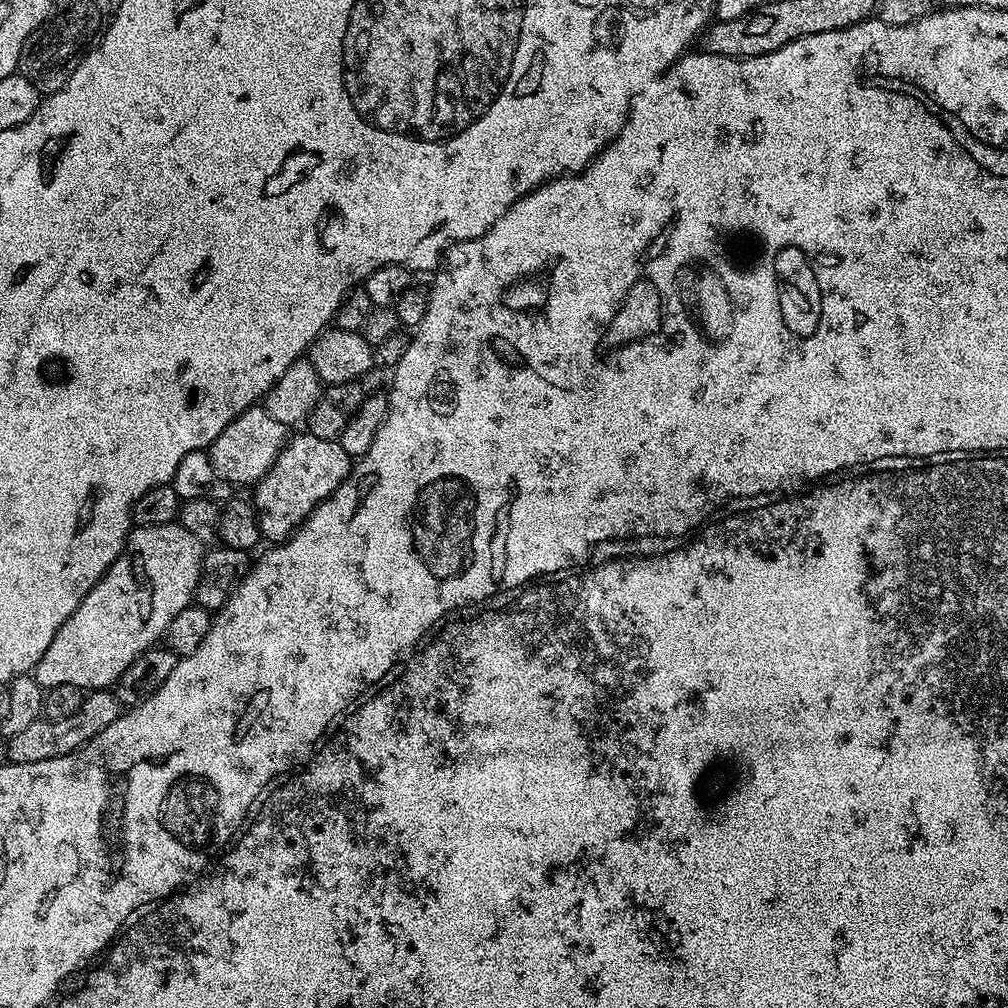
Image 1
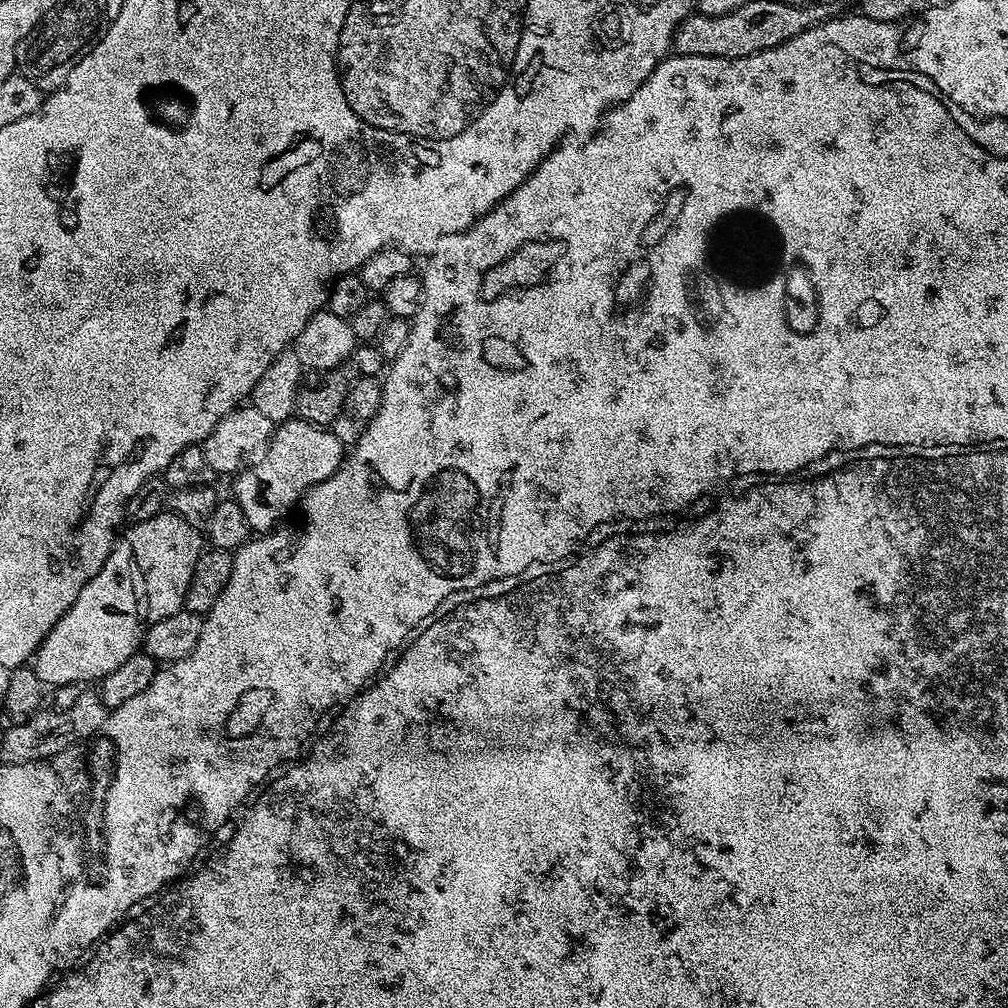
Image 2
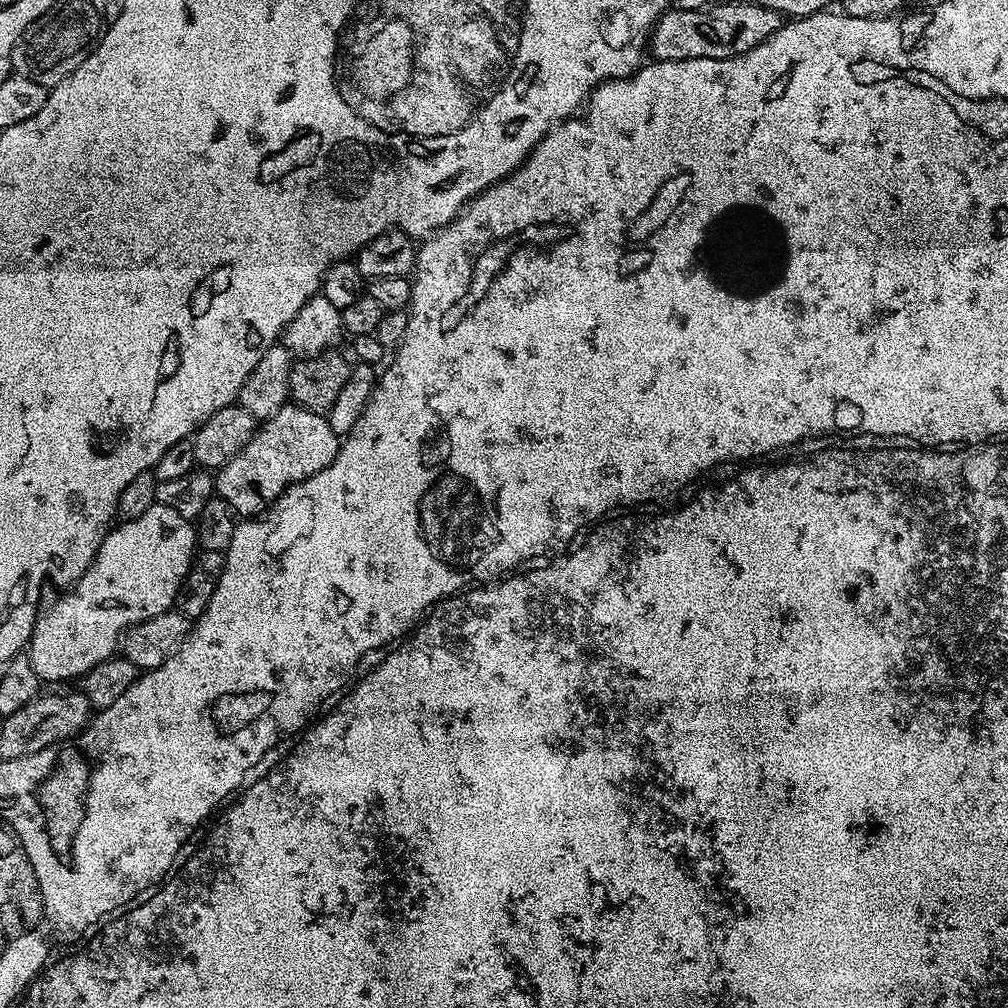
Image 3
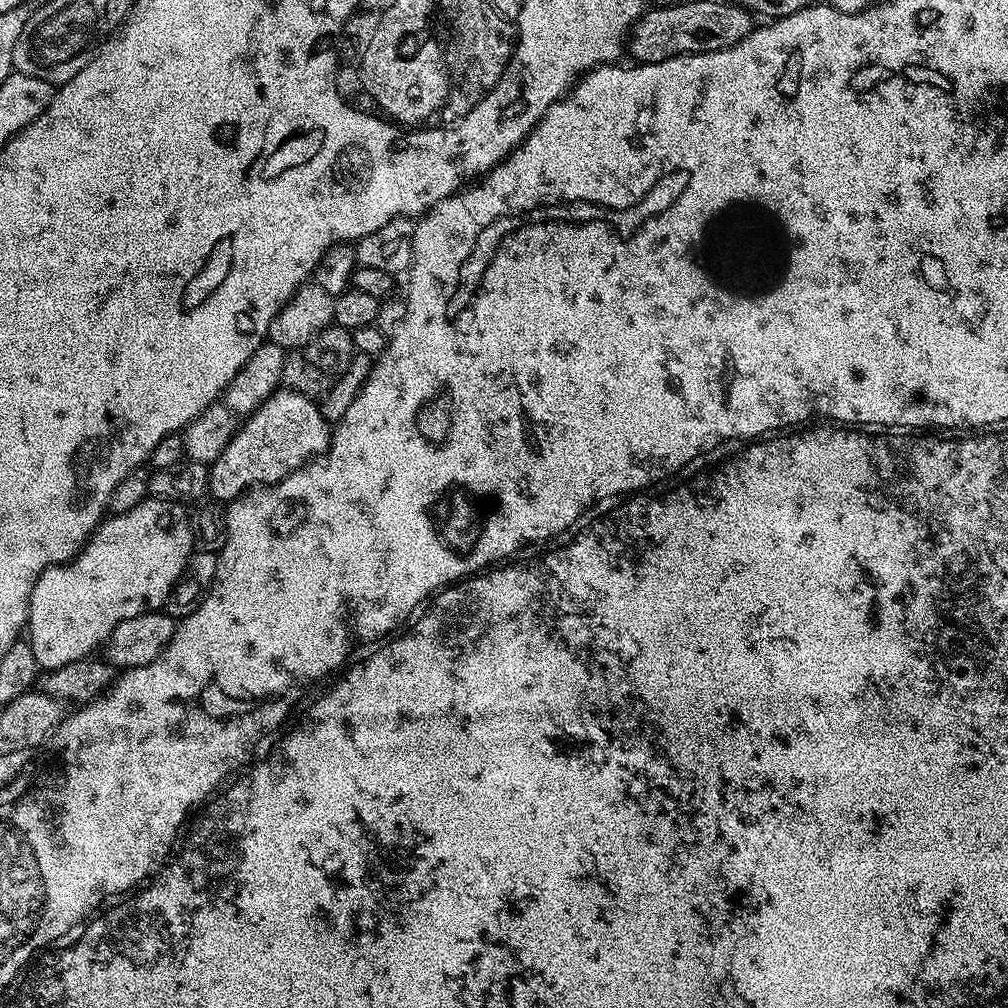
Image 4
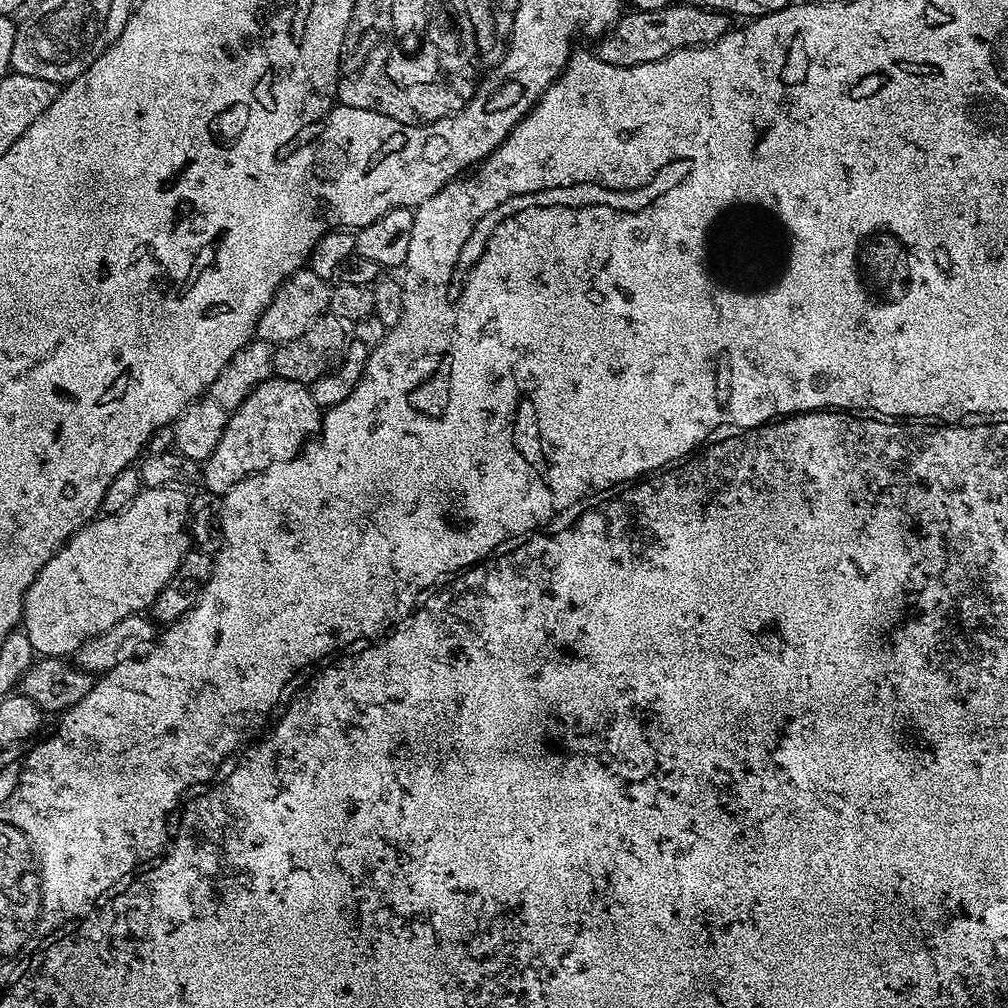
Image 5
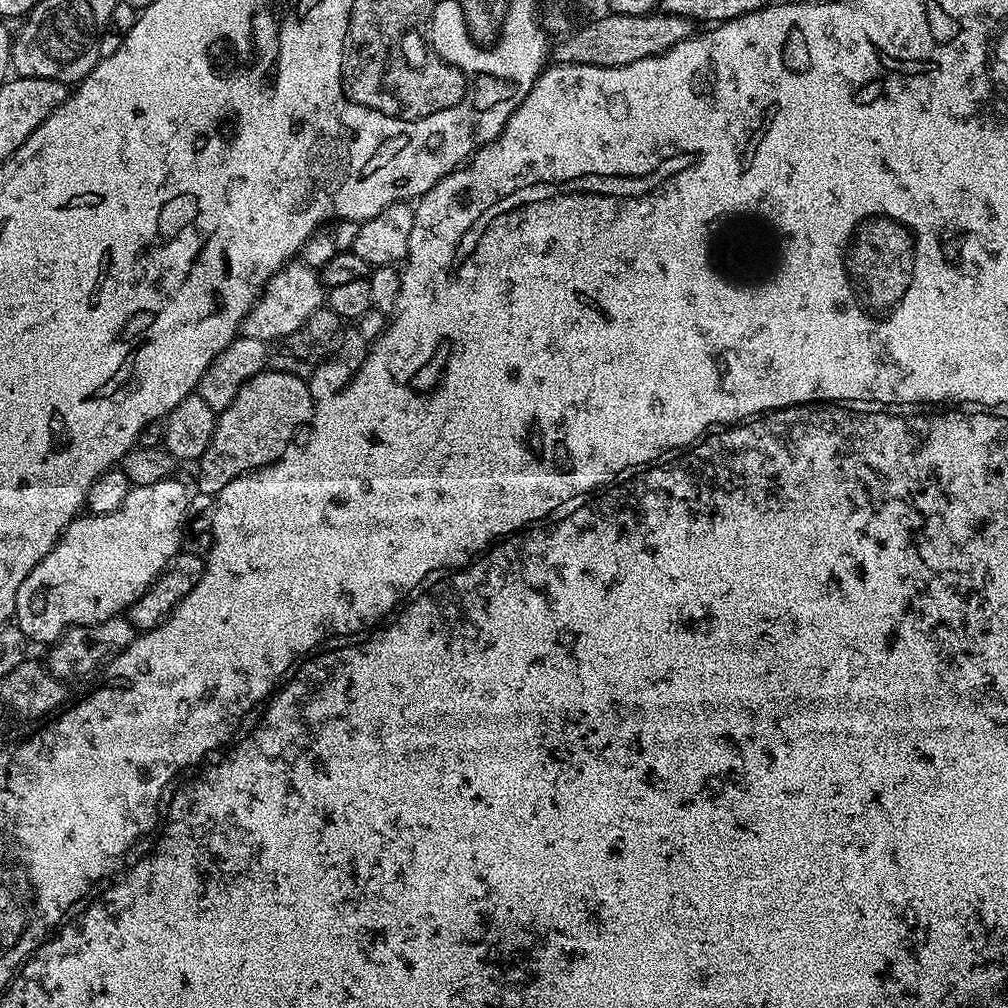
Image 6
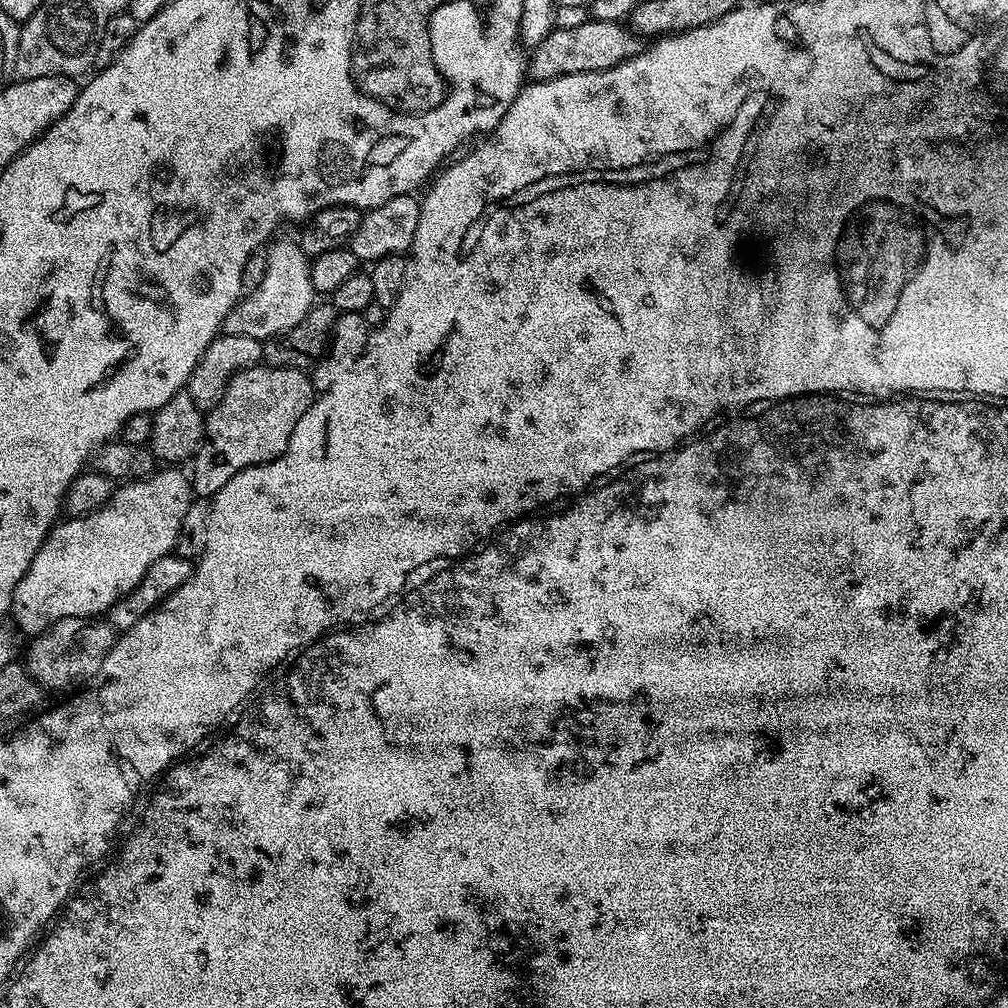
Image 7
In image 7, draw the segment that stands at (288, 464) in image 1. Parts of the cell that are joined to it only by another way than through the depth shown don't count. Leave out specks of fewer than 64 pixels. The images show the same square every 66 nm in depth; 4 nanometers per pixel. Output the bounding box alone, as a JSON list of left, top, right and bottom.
[190,366,313,498]

